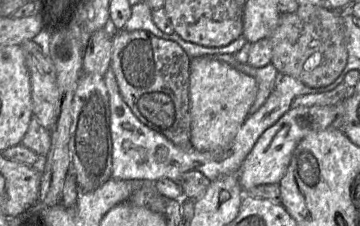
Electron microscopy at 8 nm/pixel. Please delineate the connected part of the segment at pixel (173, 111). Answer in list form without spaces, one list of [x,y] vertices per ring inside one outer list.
[[[113,30],[111,68],[120,93],[136,117],[182,148],[191,147],[190,63],[185,50],[146,30]]]

